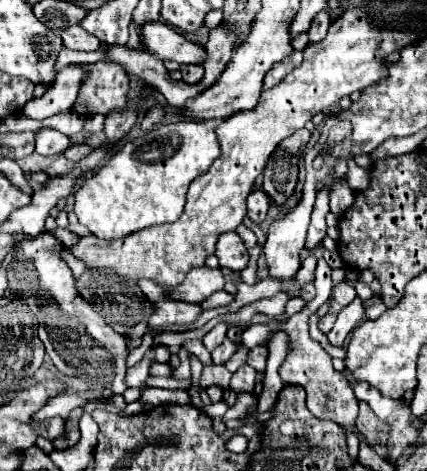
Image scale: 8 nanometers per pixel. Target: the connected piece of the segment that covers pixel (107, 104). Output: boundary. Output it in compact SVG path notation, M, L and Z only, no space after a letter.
M99 61L89 65L89 77L85 85L81 85L81 93L73 109L81 117L91 117L97 113L107 115L111 109L121 109L121 105L127 103L127 93L129 93L129 77L125 75L125 69L115 61Z

